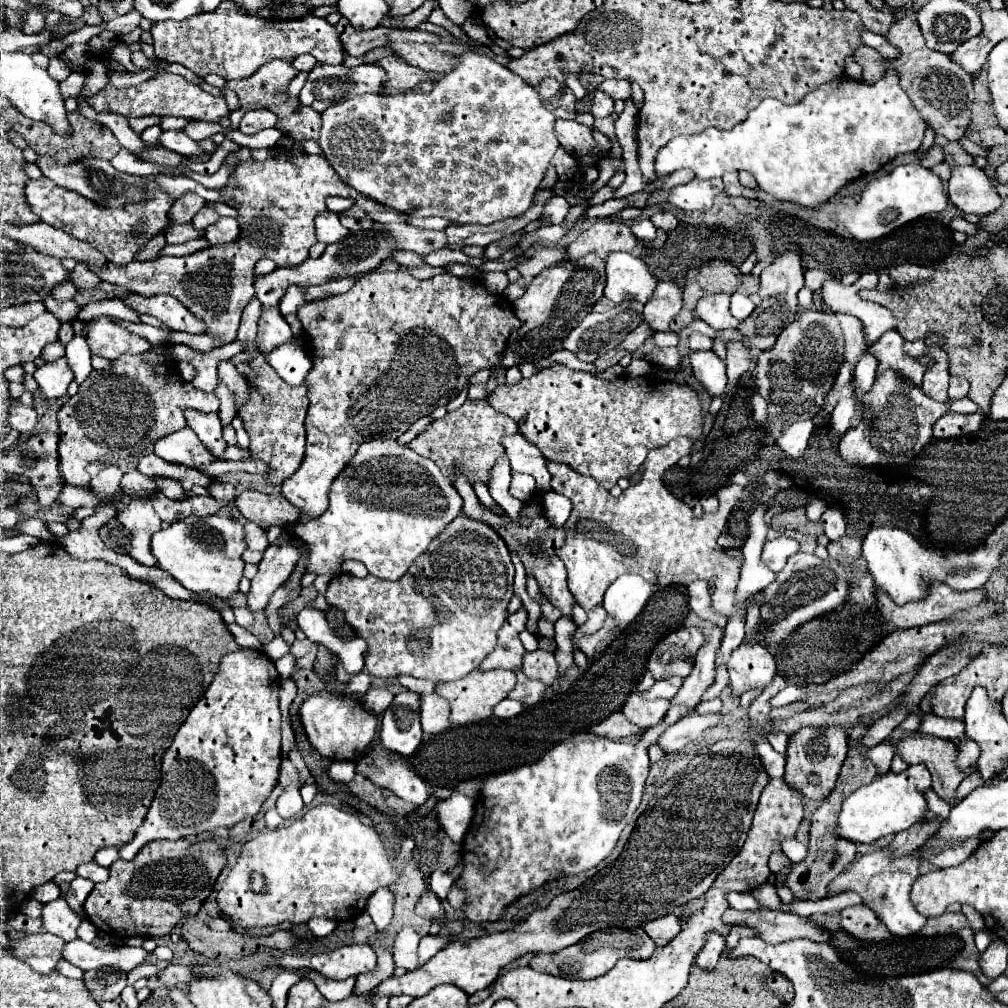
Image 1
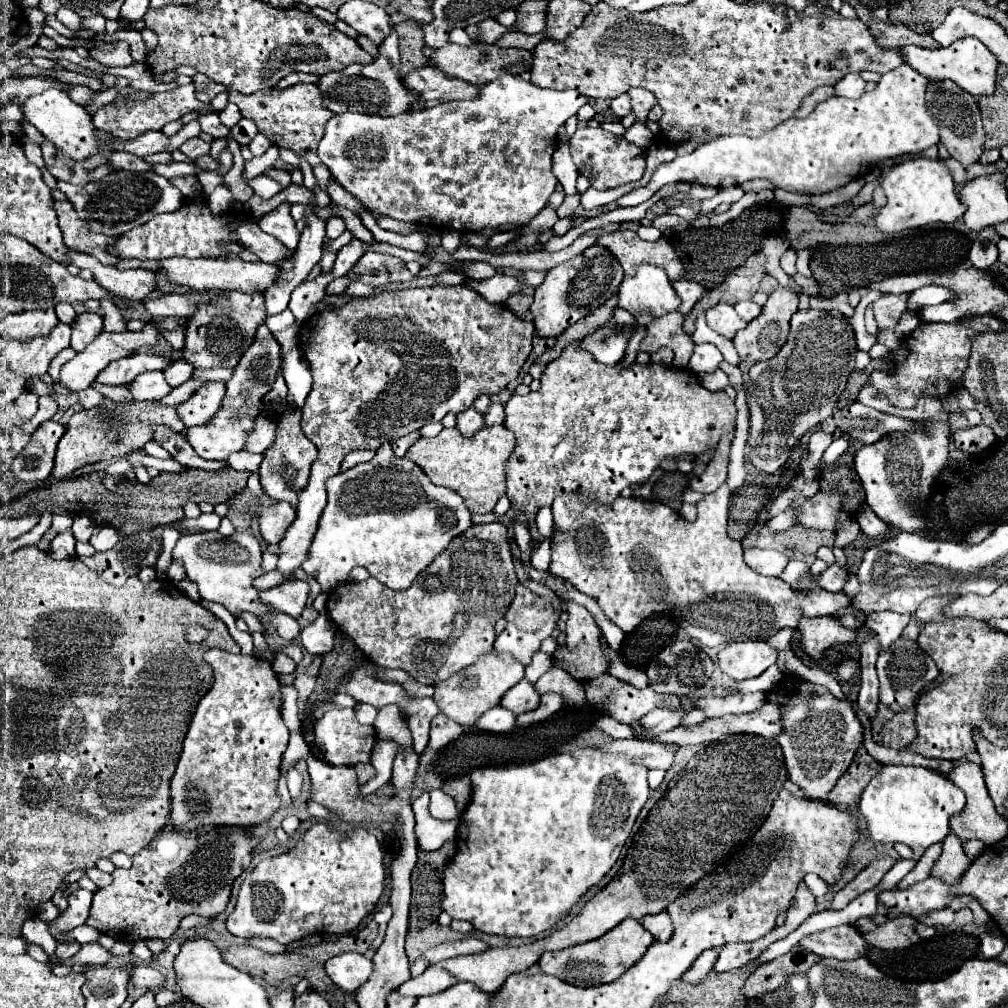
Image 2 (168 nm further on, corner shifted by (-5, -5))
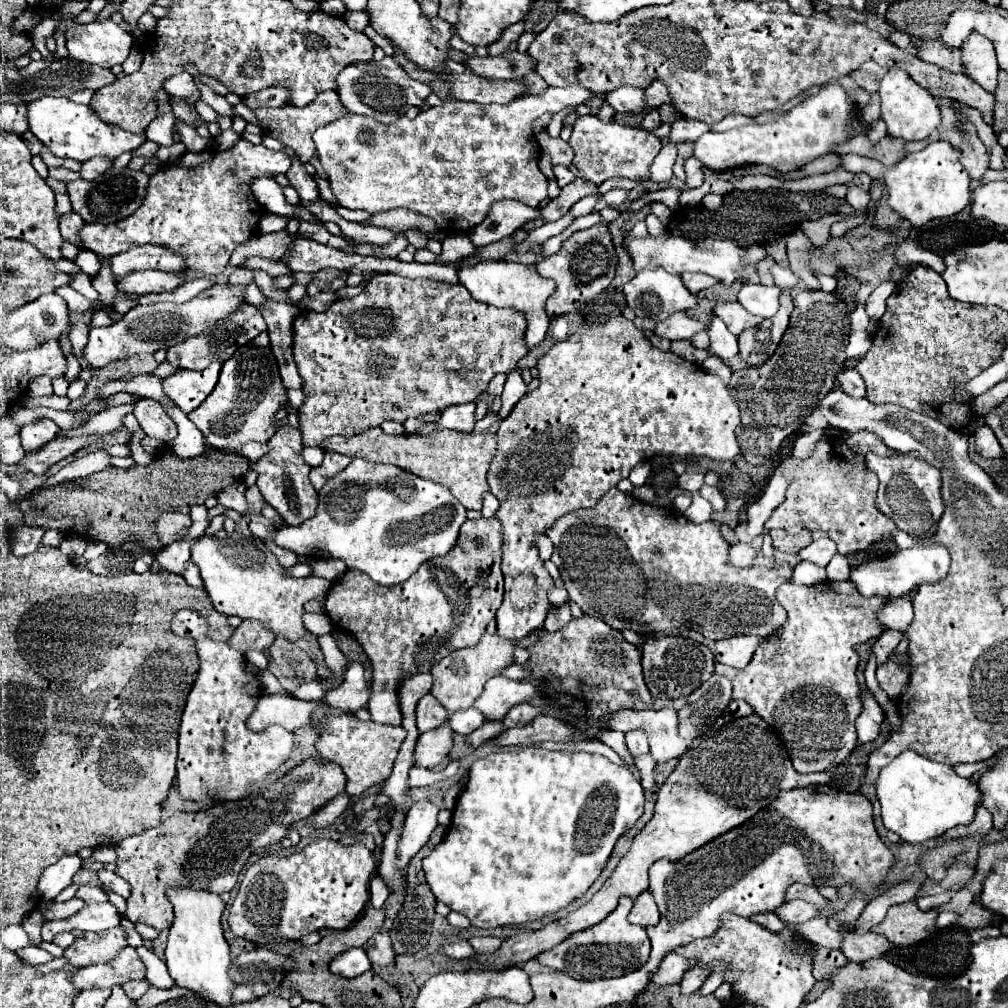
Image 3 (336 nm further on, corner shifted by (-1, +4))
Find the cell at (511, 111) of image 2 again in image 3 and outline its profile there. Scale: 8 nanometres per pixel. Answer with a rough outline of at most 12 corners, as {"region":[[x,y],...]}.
{"region":[[581,86],[347,114],[313,142],[339,206],[465,232],[537,208],[533,122]]}

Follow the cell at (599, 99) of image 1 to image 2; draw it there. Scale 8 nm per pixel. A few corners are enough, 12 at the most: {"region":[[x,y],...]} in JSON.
{"region":[[629,95],[615,97],[611,111],[617,117],[631,113]]}

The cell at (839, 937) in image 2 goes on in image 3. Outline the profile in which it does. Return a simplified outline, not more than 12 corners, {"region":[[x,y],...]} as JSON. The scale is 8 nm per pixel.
{"region":[[843,932],[847,960],[883,956],[891,944],[873,932]]}

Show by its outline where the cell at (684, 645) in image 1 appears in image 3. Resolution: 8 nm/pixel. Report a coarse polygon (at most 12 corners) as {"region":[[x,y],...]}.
{"region":[[683,636],[643,646],[653,698],[691,694],[715,668],[707,646]]}

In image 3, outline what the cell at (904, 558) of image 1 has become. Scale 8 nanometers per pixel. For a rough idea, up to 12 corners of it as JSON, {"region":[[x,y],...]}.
{"region":[[917,540],[851,570],[865,598],[911,594],[941,582],[951,556]]}

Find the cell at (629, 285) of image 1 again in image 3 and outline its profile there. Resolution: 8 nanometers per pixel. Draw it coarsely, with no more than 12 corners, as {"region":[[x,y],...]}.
{"region":[[663,268],[623,286],[627,306],[655,322],[693,308],[697,296]]}

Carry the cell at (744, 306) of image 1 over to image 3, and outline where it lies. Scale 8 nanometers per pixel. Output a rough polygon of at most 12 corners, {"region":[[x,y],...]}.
{"region":[[745,284],[737,302],[771,318],[779,310],[777,286]]}

